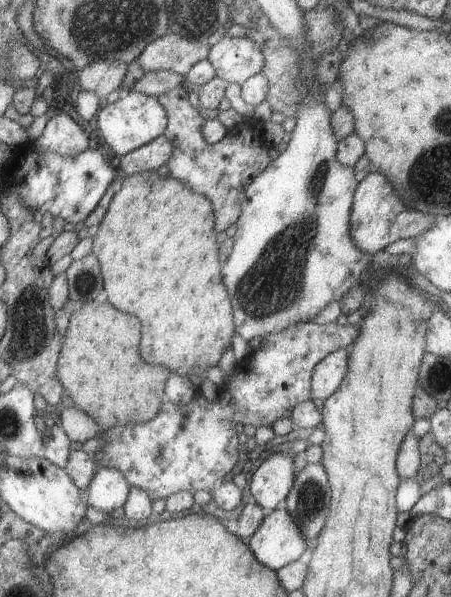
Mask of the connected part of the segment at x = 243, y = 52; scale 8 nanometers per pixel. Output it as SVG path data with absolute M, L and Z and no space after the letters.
M226 36L210 46L208 59L217 77L242 85L250 76L261 73L264 56L254 40Z

